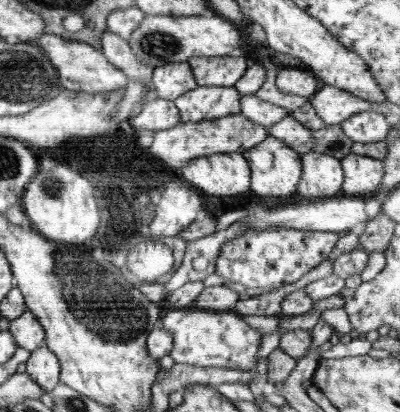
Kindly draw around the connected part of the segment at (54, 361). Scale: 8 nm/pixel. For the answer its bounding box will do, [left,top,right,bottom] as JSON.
[26,344,60,394]

